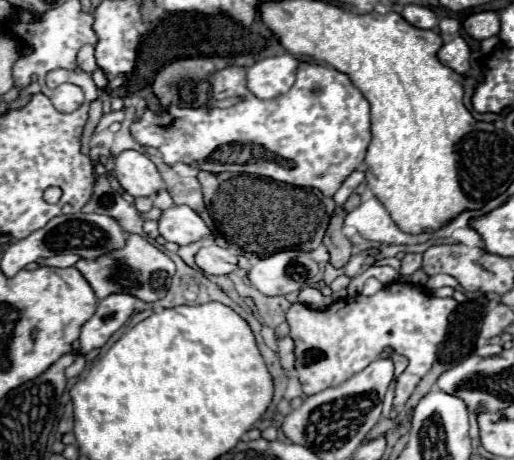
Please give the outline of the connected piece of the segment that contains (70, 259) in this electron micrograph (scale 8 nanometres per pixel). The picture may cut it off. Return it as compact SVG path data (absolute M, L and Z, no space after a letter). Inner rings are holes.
M59 254L59 256L47 258L47 260L39 260L39 264L55 266L55 268L69 268L69 266L75 266L77 262L79 262L79 256L75 256L75 254Z

